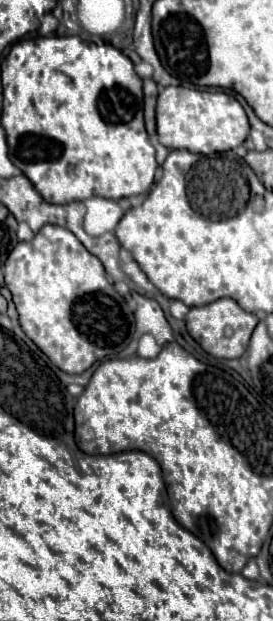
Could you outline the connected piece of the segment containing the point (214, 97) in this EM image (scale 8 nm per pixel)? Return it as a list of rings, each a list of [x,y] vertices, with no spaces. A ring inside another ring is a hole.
[[[168,86],[157,101],[157,139],[167,149],[187,149],[191,153],[219,153],[237,149],[249,135],[249,121],[241,103],[222,88],[203,91],[194,86]]]

